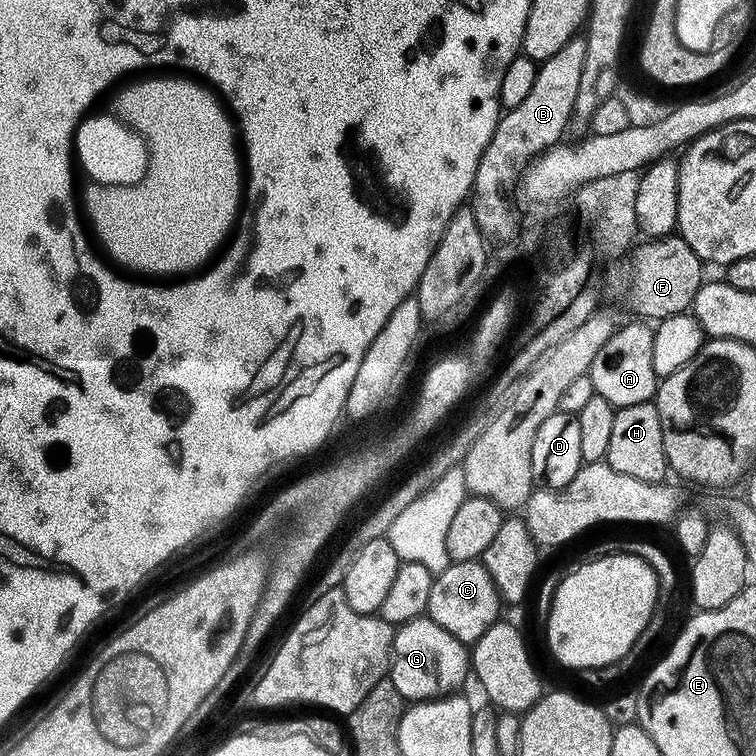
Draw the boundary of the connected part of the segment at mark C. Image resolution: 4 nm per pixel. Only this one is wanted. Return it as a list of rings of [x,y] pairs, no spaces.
[[[467,560],[466,562],[449,563],[446,570],[435,573],[426,615],[434,622],[438,622],[438,626],[442,626],[442,630],[450,630],[450,634],[454,634],[454,638],[471,646],[476,643],[478,638],[482,638],[482,634],[486,634],[486,630],[490,630],[492,624],[501,619],[500,608],[502,609],[500,591],[494,586],[486,566],[480,560]]]

